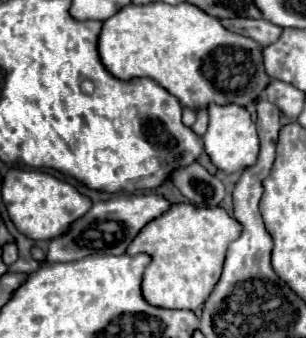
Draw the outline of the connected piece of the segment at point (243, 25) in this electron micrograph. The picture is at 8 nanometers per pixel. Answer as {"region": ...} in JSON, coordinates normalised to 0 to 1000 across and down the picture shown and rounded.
{"region":[[[771,50],[771,56],[725,62],[725,74],[739,86],[752,86],[752,92],[778,98],[778,104],[804,104],[804,109],[843,121],[856,139],[889,133],[922,104],[922,80],[889,74],[882,62],[863,62],[863,56],[791,56],[791,50]]]}

